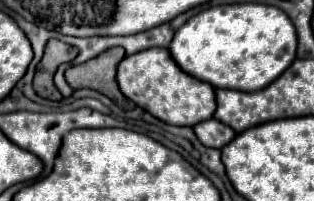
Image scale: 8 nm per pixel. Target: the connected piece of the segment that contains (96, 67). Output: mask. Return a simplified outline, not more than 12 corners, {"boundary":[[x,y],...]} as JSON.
{"boundary":[[109,48],[85,64],[67,68],[73,90],[93,88],[119,102],[133,104],[119,92],[117,66],[123,48]]}

